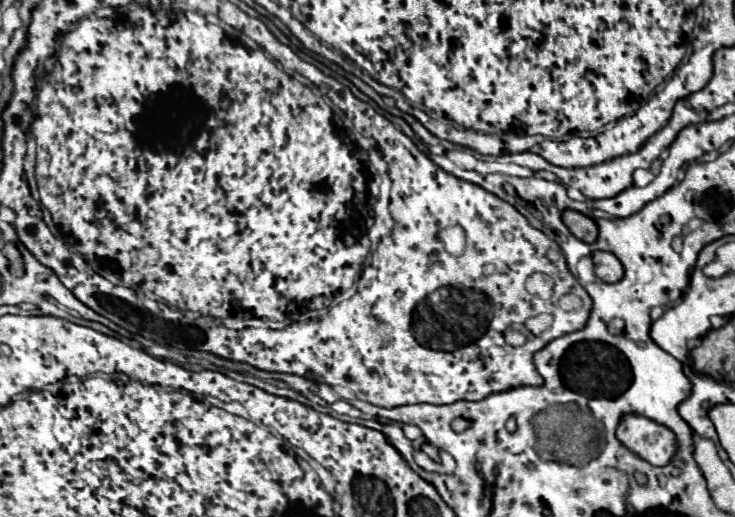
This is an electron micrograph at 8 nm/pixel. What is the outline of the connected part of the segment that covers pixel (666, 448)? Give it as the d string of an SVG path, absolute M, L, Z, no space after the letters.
M624 415L616 437L650 465L668 465L676 453L676 435L642 415Z

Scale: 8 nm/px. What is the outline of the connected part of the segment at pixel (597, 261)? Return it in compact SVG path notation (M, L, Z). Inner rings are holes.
M596 251L592 255L592 259L594 259L594 271L596 271L598 279L602 279L604 283L616 283L624 277L624 267L614 253Z

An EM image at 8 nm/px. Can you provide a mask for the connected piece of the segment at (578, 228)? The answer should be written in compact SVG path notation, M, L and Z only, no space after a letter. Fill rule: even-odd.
M564 211L562 213L562 221L566 223L566 227L572 231L574 237L578 237L584 243L594 243L598 239L598 225L592 217L586 217L578 211Z

